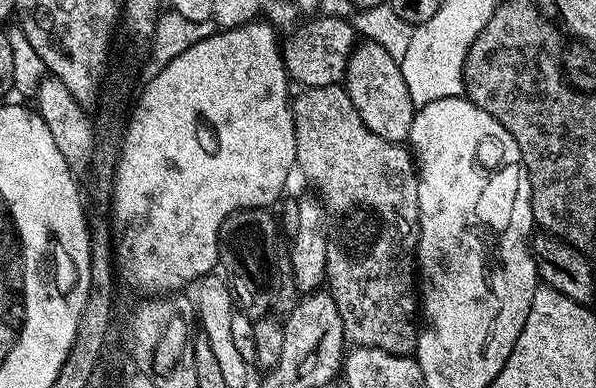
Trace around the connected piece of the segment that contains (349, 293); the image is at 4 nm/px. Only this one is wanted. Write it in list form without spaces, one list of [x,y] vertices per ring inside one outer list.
[[[336,84],[333,86],[313,86],[310,87],[309,94],[311,94],[311,114],[301,114],[301,112],[293,113],[293,140],[295,141],[295,164],[298,173],[303,173],[303,178],[312,186],[313,189],[319,193],[317,197],[318,205],[321,207],[322,217],[325,219],[325,233],[327,235],[327,243],[325,244],[325,264],[327,265],[327,277],[325,279],[326,289],[331,295],[331,299],[337,304],[337,312],[341,316],[341,324],[343,325],[343,337],[352,347],[368,346],[377,350],[384,350],[389,354],[398,354],[400,356],[411,356],[416,353],[419,344],[420,327],[417,325],[417,251],[419,249],[419,205],[417,204],[417,184],[419,179],[417,177],[417,167],[413,161],[413,154],[406,145],[390,142],[385,140],[373,132],[365,124],[365,120],[361,120],[361,116],[357,112],[357,108],[353,108],[353,100],[349,100],[349,92],[346,85]]]

